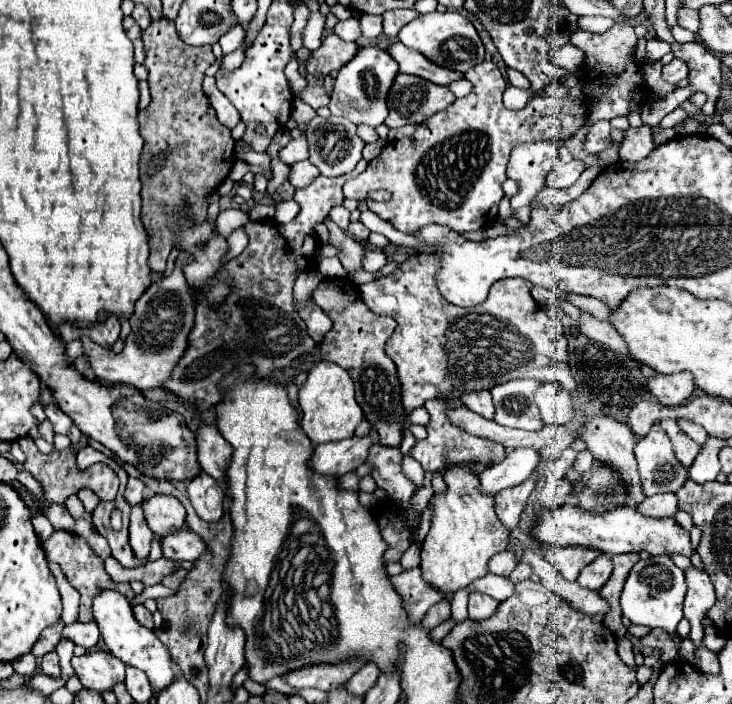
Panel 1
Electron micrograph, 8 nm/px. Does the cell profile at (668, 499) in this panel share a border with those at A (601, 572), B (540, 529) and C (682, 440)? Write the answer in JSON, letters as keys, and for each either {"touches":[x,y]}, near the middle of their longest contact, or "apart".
{"A":"apart","B":{"touches":[652,516]},"C":"apart"}

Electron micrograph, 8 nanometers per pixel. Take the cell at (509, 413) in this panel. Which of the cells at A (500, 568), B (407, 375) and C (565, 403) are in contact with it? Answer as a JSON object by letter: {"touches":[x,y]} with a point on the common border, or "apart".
{"A":"apart","B":{"touches":[499,384]},"C":{"touches":[541,416]}}

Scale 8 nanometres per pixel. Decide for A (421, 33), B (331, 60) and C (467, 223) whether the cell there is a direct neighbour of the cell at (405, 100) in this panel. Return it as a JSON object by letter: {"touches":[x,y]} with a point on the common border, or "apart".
{"A":"apart","B":"apart","C":{"touches":[437,112]}}

